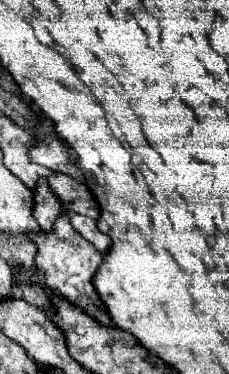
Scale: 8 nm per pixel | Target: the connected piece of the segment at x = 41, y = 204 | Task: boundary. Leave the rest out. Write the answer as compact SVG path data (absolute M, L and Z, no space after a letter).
M43 177L37 183L35 189L35 207L33 207L33 217L37 219L37 223L41 225L43 231L51 231L55 221L59 219L59 215L65 215L63 203L55 197L55 193L51 193L51 187L47 183L47 179Z

